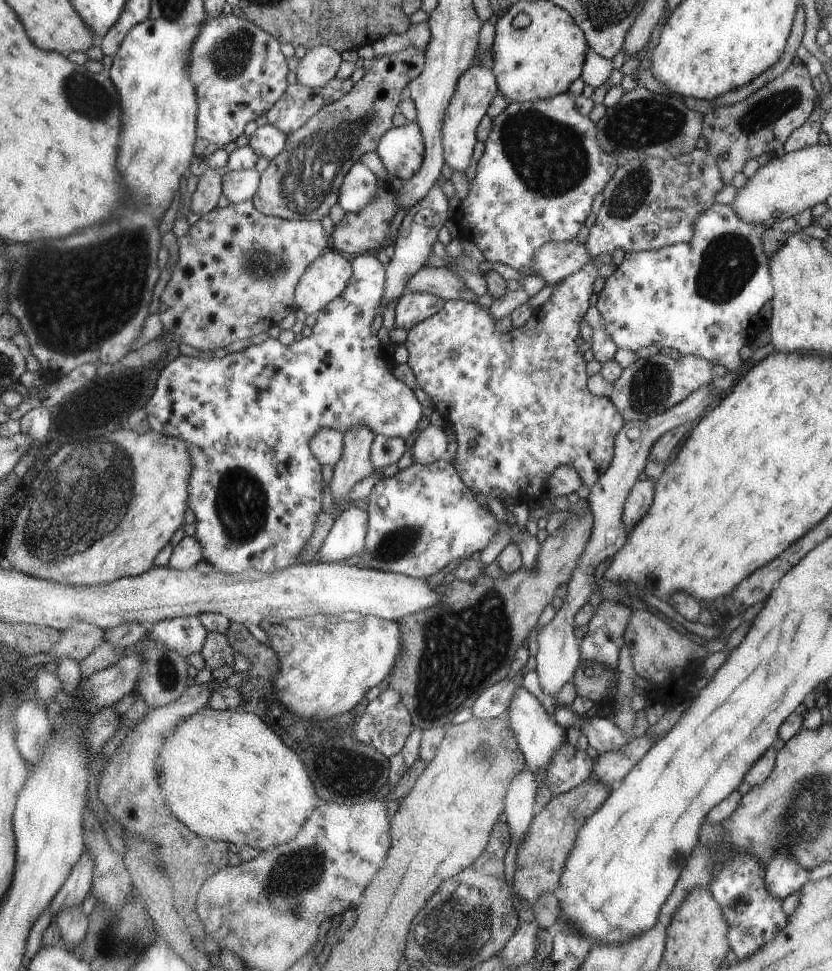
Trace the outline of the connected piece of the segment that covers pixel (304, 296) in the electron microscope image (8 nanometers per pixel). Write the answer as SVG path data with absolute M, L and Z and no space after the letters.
M329 248L303 274L295 290L296 310L317 315L331 300L343 294L352 276L351 257Z

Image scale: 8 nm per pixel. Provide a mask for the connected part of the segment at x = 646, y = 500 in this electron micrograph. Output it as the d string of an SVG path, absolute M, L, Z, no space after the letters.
M648 479L636 481L632 486L622 514L623 524L628 533L632 528L636 528L640 520L651 510L655 498L655 486L655 480Z

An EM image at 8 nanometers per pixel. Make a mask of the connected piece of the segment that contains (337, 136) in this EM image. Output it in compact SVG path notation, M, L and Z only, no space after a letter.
M414 46L386 56L379 55L374 62L367 62L366 67L369 67L366 74L347 95L322 107L303 127L288 134L284 150L270 159L268 167L261 173L258 190L252 198L255 207L267 216L288 220L319 221L329 216L330 208L339 202L339 190L348 171L360 161L364 152L376 150L376 144L394 126L393 117L398 112L404 88L424 70L424 64L425 52L420 52Z

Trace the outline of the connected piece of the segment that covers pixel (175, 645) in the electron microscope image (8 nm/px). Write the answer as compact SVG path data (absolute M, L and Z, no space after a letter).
M199 615L160 620L147 629L148 638L162 643L165 648L183 657L192 652L200 653L209 633Z

